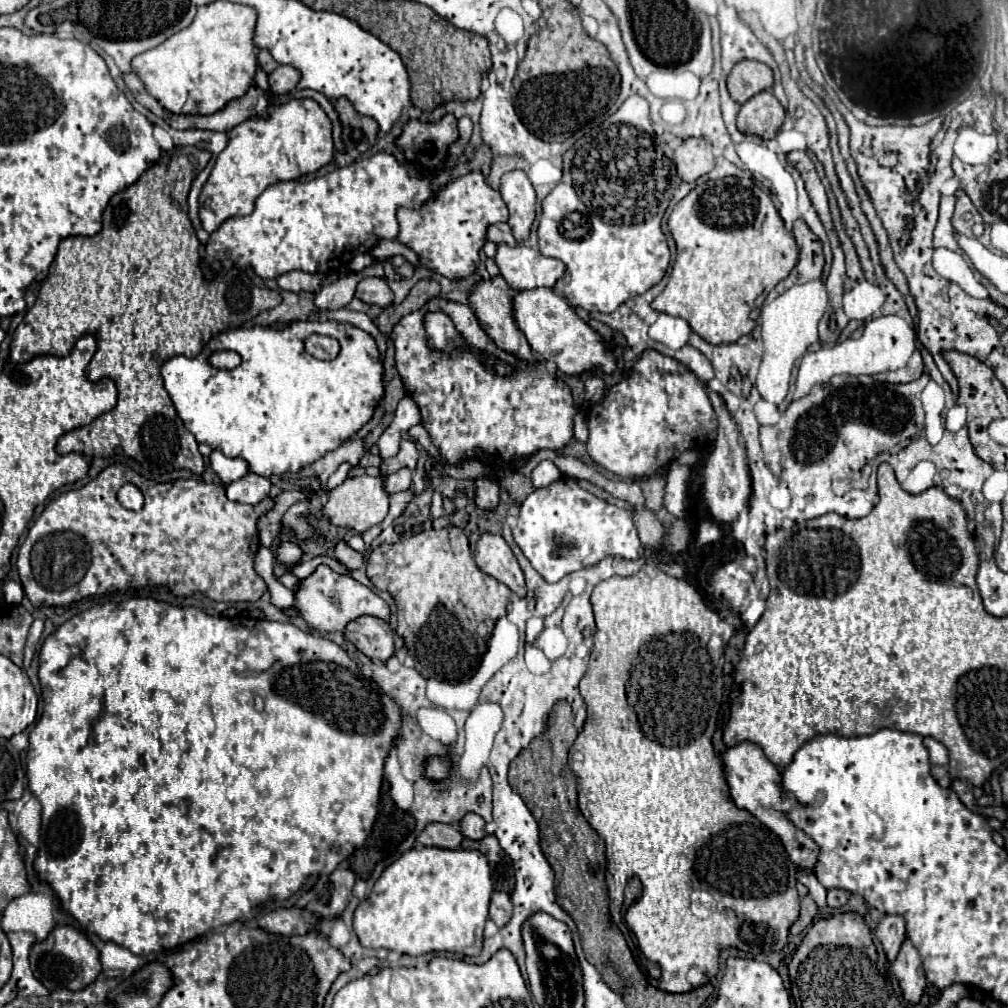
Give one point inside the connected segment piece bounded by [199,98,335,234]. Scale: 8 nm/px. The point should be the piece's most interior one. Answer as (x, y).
(296, 140)

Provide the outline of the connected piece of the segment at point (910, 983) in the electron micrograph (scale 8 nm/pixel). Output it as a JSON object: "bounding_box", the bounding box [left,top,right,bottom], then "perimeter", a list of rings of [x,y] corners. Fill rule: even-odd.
{"bounding_box":[891,938,927,1004],"perimeter":[[[905,938],[905,942],[899,950],[899,956],[895,958],[891,970],[899,980],[899,986],[903,990],[905,1000],[917,1004],[921,1000],[923,992],[925,992],[927,980],[925,980],[921,956],[919,956],[917,948],[911,944],[909,938]]]}

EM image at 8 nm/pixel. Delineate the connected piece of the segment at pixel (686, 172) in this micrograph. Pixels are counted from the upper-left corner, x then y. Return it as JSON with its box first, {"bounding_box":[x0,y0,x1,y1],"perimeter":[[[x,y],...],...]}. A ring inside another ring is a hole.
{"bounding_box":[675,138,715,182],"perimeter":[[[687,138],[675,150],[675,166],[685,182],[695,182],[715,166],[711,144],[705,138]]]}

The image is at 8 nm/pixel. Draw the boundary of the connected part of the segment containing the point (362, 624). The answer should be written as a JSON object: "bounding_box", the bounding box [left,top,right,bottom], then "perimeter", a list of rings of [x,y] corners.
{"bounding_box":[345,616,393,662],"perimeter":[[[361,616],[347,624],[345,638],[371,660],[387,662],[393,656],[393,632],[381,618]]]}

